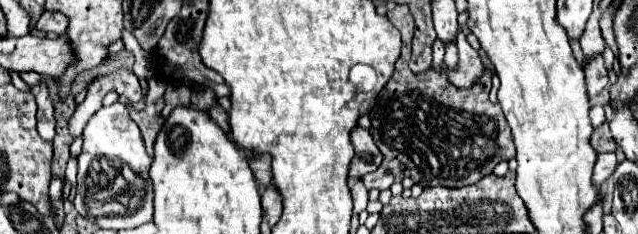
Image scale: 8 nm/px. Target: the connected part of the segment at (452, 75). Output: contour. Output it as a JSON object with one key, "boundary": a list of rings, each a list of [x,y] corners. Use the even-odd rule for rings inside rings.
{"boundary":[[[458,32],[456,46],[458,46],[458,68],[450,70],[448,78],[454,86],[464,88],[464,86],[474,84],[480,78],[480,74],[484,72],[486,66],[482,64],[478,52],[468,44],[464,32]]]}

